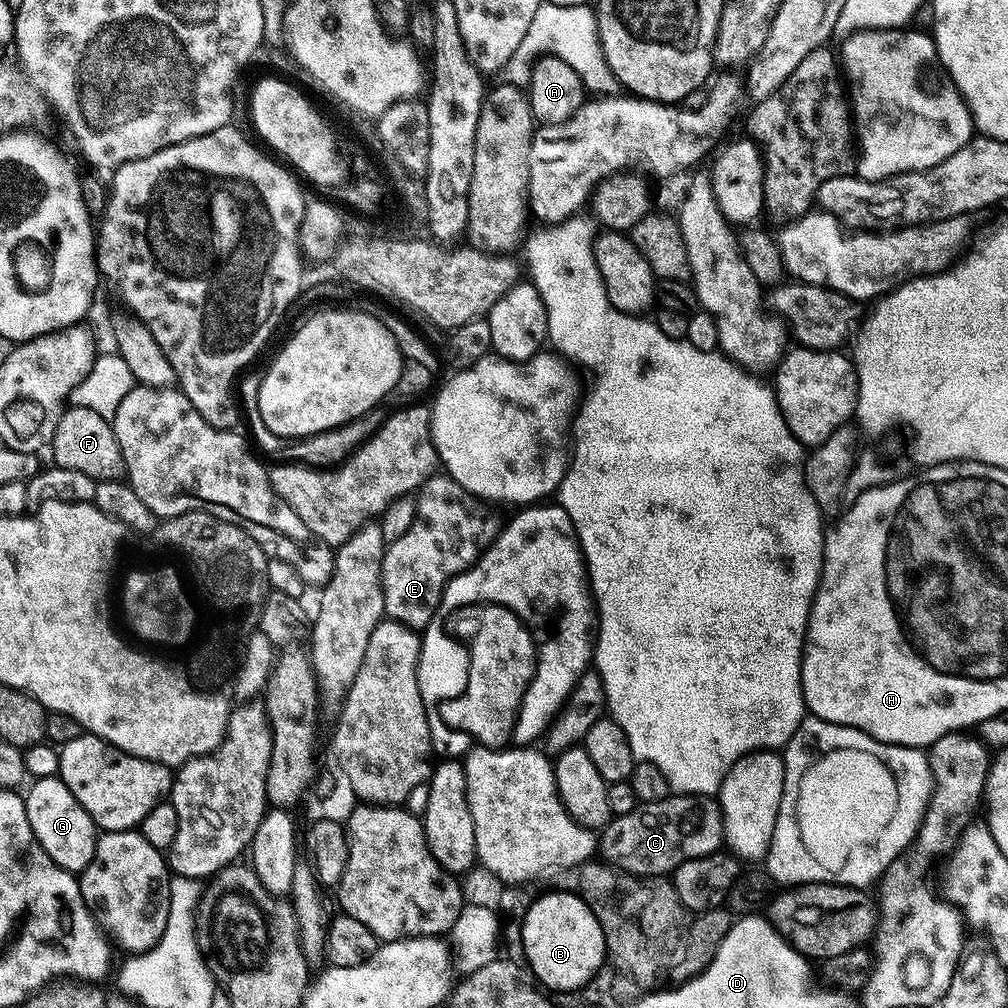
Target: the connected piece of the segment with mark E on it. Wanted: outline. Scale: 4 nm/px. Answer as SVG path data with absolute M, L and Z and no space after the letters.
M433 474L431 478L424 481L420 485L418 491L415 493L414 499L416 501L416 517L410 526L410 530L406 530L406 534L402 534L402 538L391 541L385 547L384 556L380 559L380 585L382 586L382 594L384 595L384 614L387 619L397 620L400 624L413 630L423 630L428 627L428 623L433 620L436 615L436 608L440 606L440 600L444 597L444 588L449 582L458 574L465 572L467 568L472 567L473 564L479 560L480 555L492 545L493 540L496 539L498 531L498 523L492 516L488 516L487 507L482 506L481 501L477 500L475 496L468 493L465 488L458 486L458 482L454 482L451 476L447 474Z

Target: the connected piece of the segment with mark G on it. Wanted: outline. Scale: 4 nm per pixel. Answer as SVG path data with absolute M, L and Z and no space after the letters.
M59 775L42 776L33 779L23 793L26 818L30 818L32 836L38 838L42 850L50 854L52 861L73 874L84 871L84 867L94 858L98 829L96 824L82 810L82 802L70 794L70 786L60 780Z

